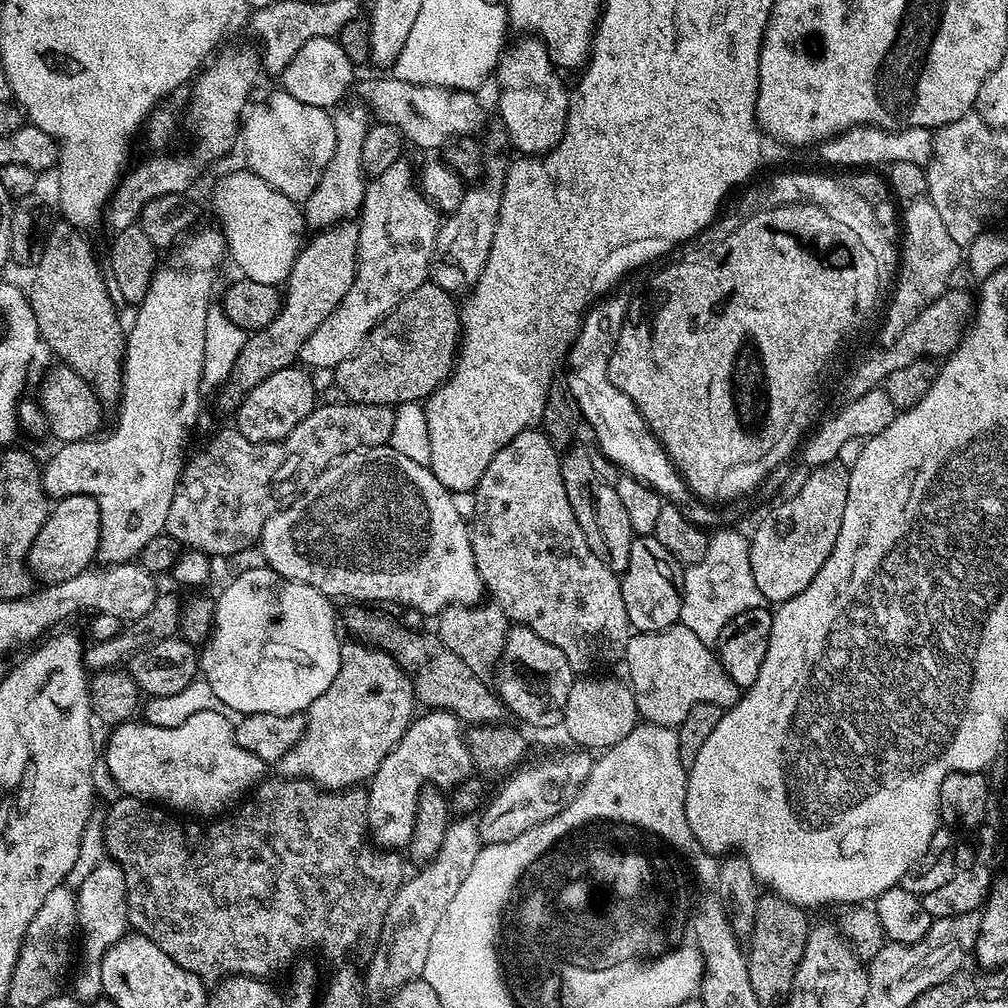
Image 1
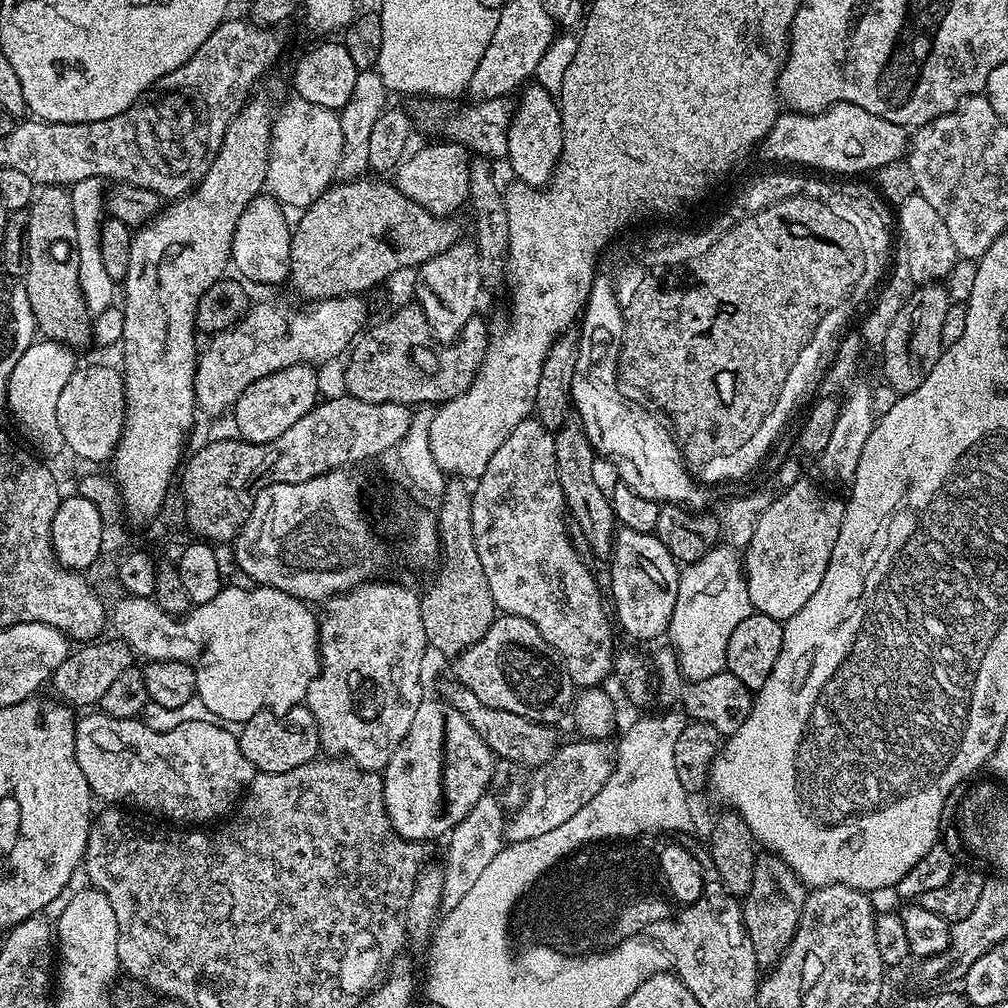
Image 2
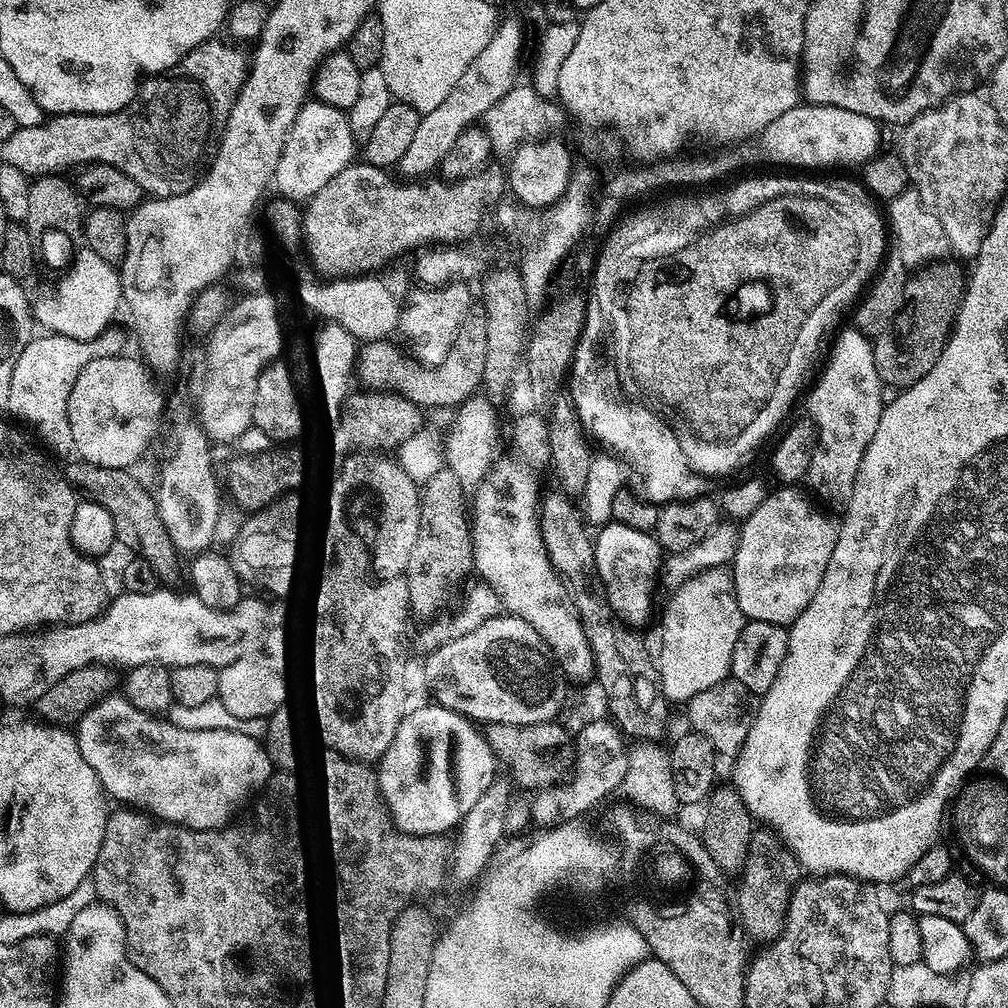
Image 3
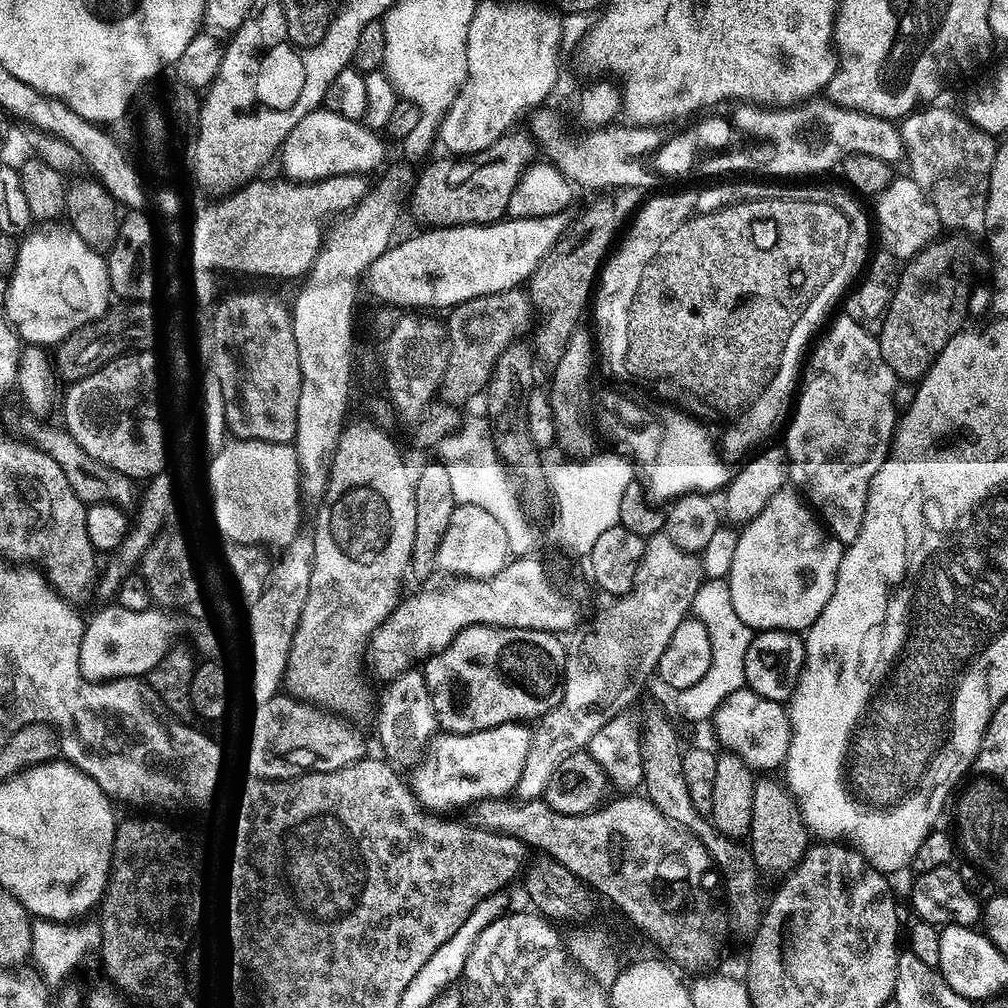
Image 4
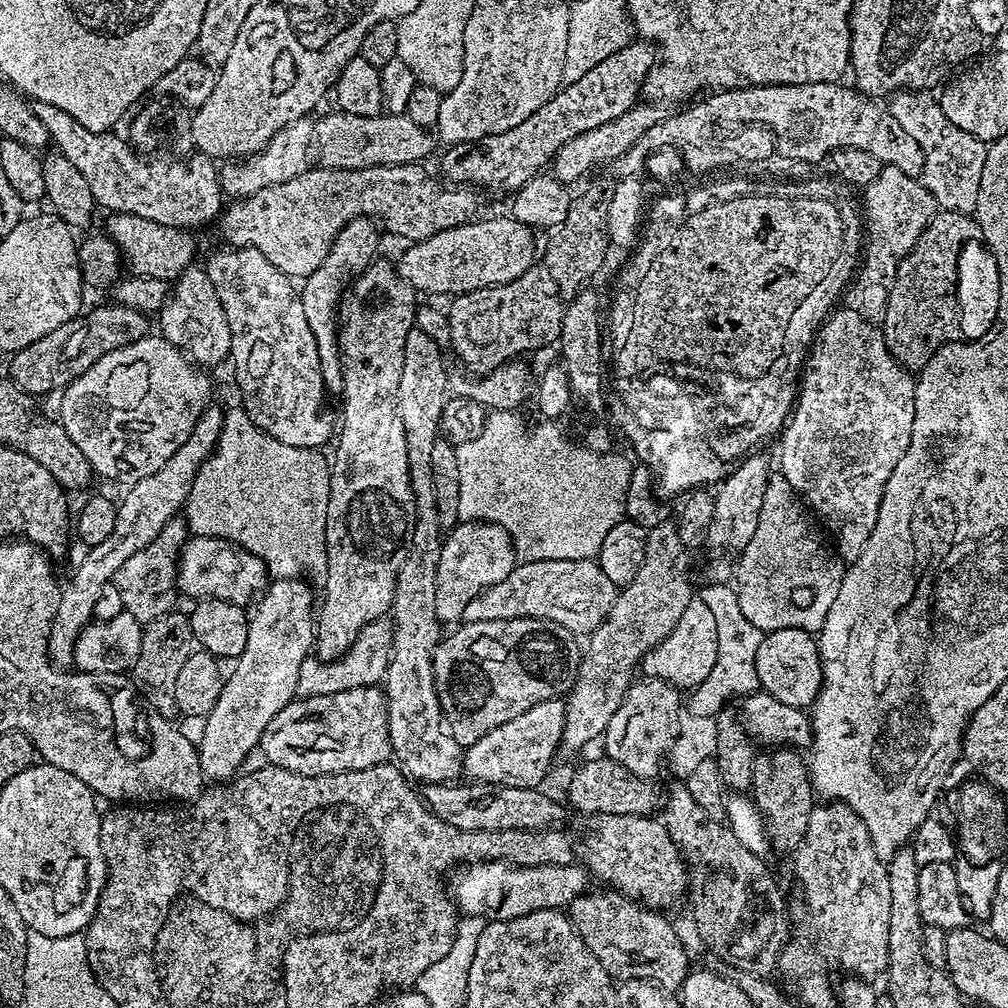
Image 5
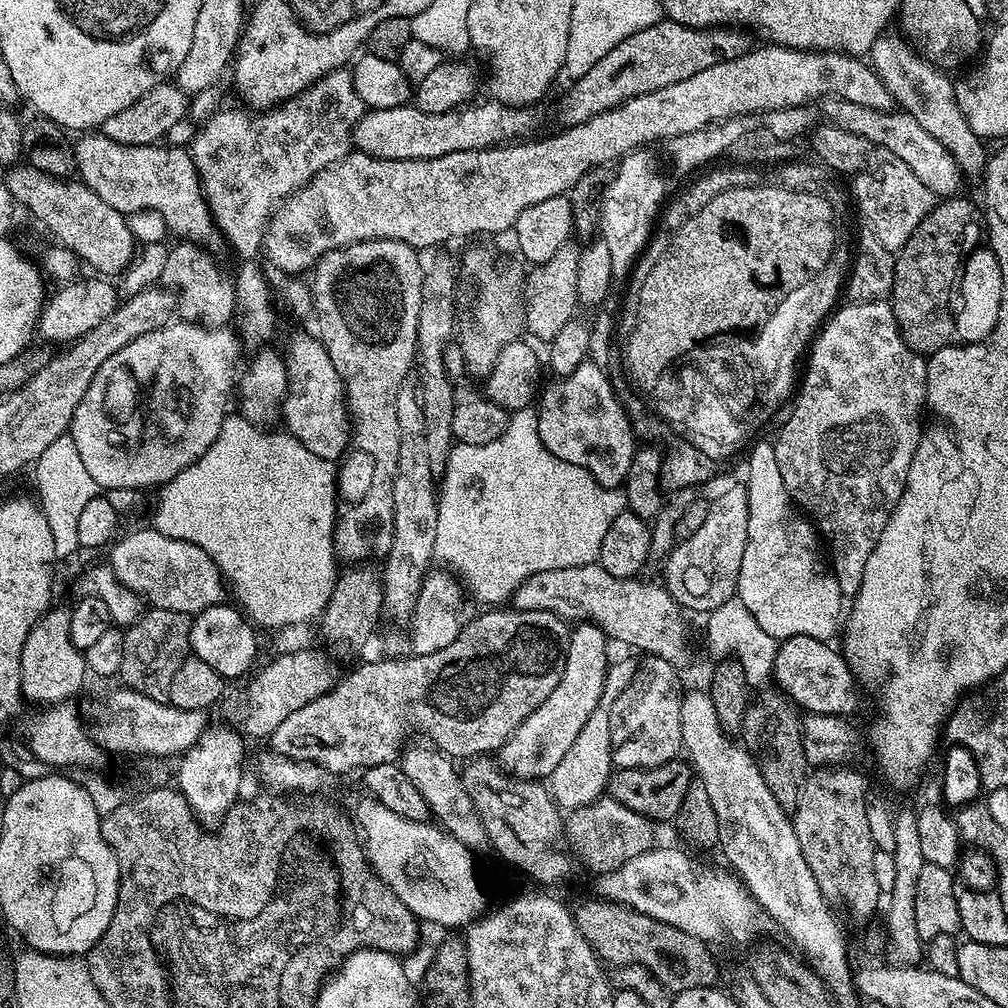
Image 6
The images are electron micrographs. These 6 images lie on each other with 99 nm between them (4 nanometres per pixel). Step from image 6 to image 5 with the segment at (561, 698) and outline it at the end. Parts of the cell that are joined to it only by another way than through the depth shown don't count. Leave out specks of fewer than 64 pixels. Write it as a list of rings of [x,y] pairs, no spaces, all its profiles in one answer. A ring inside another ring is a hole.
[[[557,698],[538,702],[526,714],[502,722],[490,734],[467,745],[462,756],[462,772],[469,781],[481,784],[505,784],[519,788],[540,788],[563,738],[565,701]]]

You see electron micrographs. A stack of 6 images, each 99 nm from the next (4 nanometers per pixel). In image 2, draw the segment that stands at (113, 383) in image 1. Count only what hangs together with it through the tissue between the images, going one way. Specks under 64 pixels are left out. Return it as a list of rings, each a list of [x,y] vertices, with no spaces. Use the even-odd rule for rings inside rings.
[[[44,186],[37,191],[28,213],[28,268],[22,277],[26,294],[30,298],[30,310],[36,319],[39,335],[45,340],[56,341],[67,345],[72,350],[79,350],[84,343],[93,339],[93,321],[90,319],[90,309],[86,306],[84,295],[80,292],[78,264],[75,259],[55,260],[52,257],[52,247],[59,240],[75,241],[75,206],[71,195],[60,186]]]

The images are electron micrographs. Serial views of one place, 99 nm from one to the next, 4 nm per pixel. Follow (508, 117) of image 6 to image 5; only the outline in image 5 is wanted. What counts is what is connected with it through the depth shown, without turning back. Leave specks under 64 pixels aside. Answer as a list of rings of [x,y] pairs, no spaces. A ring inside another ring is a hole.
[[[332,110],[329,116],[324,116],[319,121],[318,119],[314,124],[314,148],[318,153],[319,163],[325,168],[373,168],[374,166],[382,166],[383,164],[415,164],[417,162],[424,162],[424,159],[432,152],[432,140],[434,142],[434,136],[431,131],[425,125],[414,122],[407,114],[403,115],[391,115],[381,114],[378,116],[355,116],[354,114],[346,114],[339,110]]]

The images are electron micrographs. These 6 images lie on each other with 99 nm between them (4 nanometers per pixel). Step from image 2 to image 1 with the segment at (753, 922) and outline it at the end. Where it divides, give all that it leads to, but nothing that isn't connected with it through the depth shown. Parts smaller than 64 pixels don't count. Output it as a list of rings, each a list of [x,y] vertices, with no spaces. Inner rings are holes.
[[[764,894],[760,898],[760,909],[756,915],[756,926],[752,935],[752,952],[747,953],[750,980],[760,999],[783,1001],[792,991],[794,976],[802,962],[802,956],[808,945],[809,913],[800,905],[790,902],[785,896]]]

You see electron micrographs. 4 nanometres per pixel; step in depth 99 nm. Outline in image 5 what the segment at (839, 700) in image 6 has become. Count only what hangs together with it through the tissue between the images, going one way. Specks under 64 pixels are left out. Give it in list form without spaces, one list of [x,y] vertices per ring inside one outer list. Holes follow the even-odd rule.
[[[783,628],[765,634],[754,658],[754,670],[758,672],[760,688],[778,698],[778,702],[811,709],[824,681],[817,637],[801,628]]]

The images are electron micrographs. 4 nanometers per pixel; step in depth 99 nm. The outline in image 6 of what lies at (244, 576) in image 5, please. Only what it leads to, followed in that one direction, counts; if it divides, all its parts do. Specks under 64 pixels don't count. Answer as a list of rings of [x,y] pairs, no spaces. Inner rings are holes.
[[[150,526],[123,536],[109,549],[110,570],[133,593],[144,597],[151,607],[195,616],[225,599],[226,582],[220,567],[201,547],[170,538]]]

